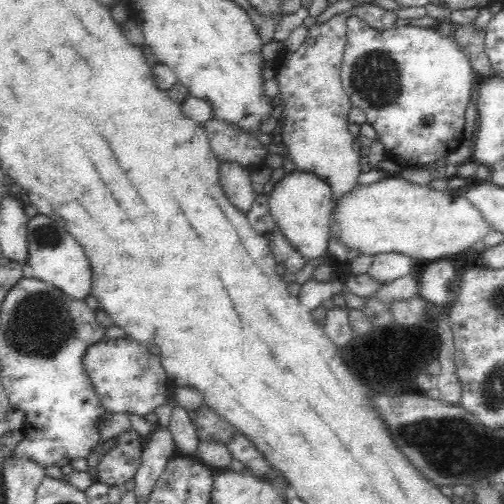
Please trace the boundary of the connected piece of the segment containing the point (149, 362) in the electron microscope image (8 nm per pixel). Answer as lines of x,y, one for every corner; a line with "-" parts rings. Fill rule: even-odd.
129,336
95,342
82,360
83,370
106,411
146,416
167,400
171,380
160,359

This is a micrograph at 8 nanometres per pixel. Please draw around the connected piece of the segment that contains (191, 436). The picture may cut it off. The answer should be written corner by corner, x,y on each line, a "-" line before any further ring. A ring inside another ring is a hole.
180,404
175,406
168,427
172,431
174,445
178,447
178,452
184,456
196,457
199,438
196,434
196,427
188,415
188,410

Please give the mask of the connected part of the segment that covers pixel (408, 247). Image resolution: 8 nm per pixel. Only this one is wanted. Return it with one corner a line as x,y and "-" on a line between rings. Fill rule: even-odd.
398,177
383,178
368,186
358,185
354,190
343,194
333,205
329,233
331,238
361,254
398,252
412,259
436,260
473,249
476,242
482,240
490,231
491,226
488,226
480,211
474,208
461,192
434,190

